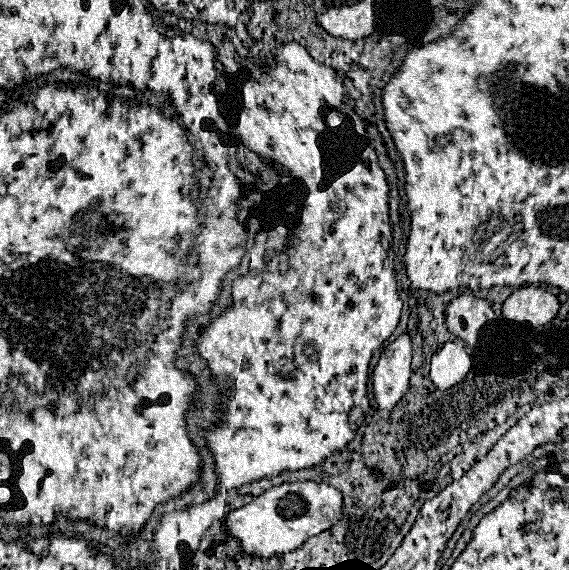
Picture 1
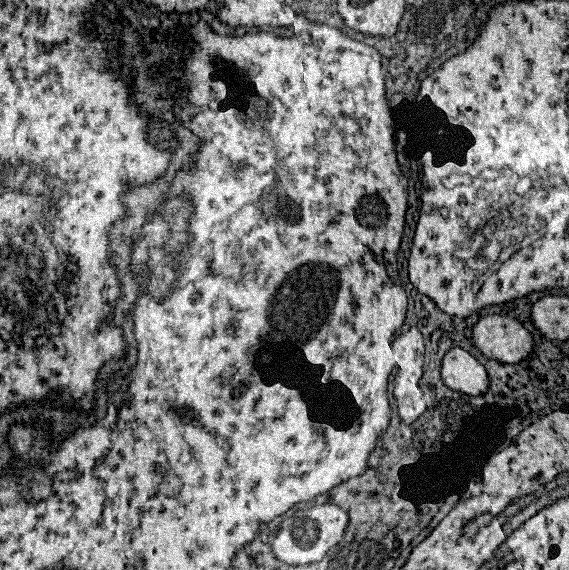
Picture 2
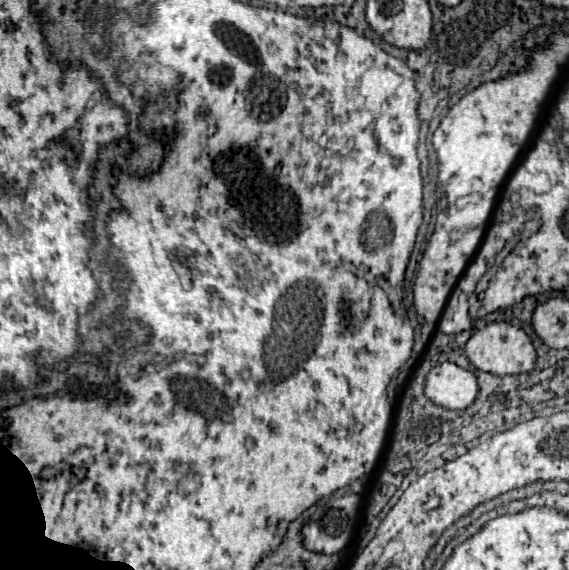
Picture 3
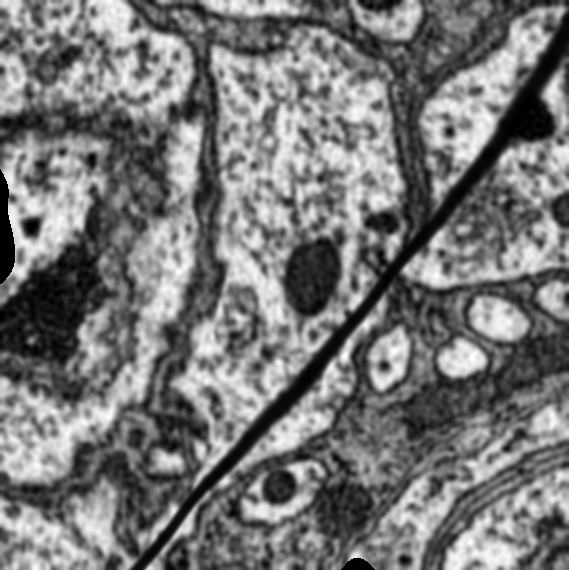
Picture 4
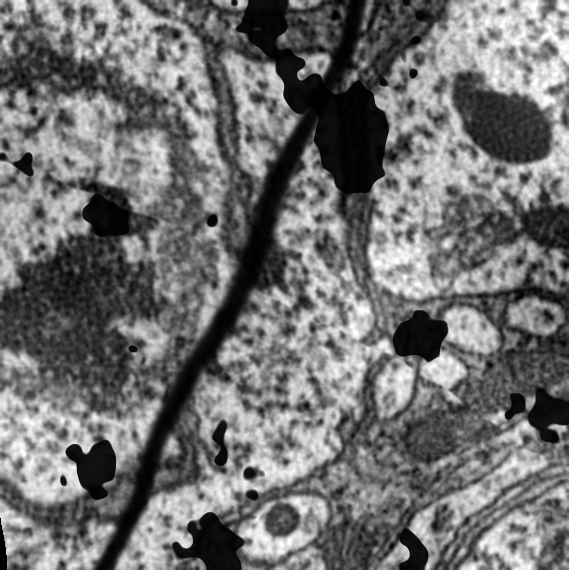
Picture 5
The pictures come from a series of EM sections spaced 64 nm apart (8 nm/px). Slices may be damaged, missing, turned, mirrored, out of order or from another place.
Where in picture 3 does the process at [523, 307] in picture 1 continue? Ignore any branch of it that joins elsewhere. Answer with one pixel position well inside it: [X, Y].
[563, 324]

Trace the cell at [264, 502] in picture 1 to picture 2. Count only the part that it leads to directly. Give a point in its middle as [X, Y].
[305, 538]

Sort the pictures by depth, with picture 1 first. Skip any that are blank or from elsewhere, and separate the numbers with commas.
1, 5, 4, 2, 3

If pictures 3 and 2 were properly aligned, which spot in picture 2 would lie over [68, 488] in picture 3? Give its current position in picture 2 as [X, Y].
[50, 498]

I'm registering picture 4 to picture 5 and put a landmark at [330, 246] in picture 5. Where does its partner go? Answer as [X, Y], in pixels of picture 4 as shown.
[379, 252]

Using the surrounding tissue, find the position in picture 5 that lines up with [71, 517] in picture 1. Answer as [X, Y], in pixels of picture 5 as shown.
[103, 515]

